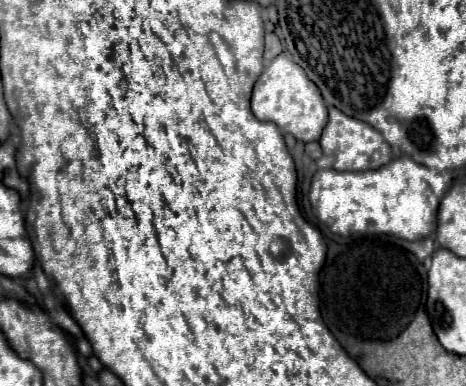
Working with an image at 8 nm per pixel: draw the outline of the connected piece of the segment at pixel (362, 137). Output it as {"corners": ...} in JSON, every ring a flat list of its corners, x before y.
{"corners":[[330,107,330,121,324,127,324,133,320,137,320,145,322,145,324,155,332,155,336,159,334,169,340,169,340,171,378,169,392,159,390,145,384,141,384,137,372,125,358,121,354,117,348,117,336,107]]}

